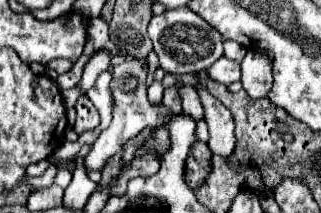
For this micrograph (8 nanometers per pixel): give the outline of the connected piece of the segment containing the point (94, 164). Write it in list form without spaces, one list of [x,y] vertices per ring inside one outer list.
[[[134,58],[134,62],[122,62],[118,64],[118,72],[114,74],[112,80],[112,94],[114,94],[114,114],[112,114],[112,124],[106,128],[106,132],[100,132],[98,140],[92,144],[92,150],[84,158],[84,168],[86,172],[100,172],[106,166],[106,160],[118,154],[124,146],[124,142],[132,136],[136,136],[142,128],[146,126],[158,126],[162,122],[170,120],[170,110],[166,110],[162,104],[154,108],[148,98],[146,98],[146,70],[144,70],[146,60]]]

